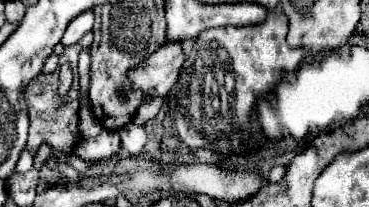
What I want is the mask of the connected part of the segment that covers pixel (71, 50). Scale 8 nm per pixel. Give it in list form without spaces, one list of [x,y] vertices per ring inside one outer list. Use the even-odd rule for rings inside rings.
[[[90,32],[90,34],[86,34],[80,42],[72,44],[72,46],[66,46],[66,48],[64,48],[64,54],[60,56],[60,58],[62,58],[62,62],[70,62],[70,64],[72,64],[72,70],[76,70],[78,54],[80,54],[82,50],[90,48],[90,44],[92,44],[92,32]]]

